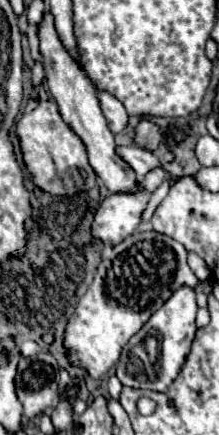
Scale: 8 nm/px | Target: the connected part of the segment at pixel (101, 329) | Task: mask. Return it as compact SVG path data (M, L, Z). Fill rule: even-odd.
M138 231L130 237L126 237L122 243L114 245L112 249L106 249L102 255L102 261L96 269L90 289L80 299L80 303L66 327L64 347L68 349L70 363L84 367L94 379L106 375L116 365L126 341L142 329L142 325L152 317L152 313L156 313L172 297L174 291L178 291L182 285L190 285L190 289L198 287L200 281L190 271L190 267L186 263L186 255L188 255L188 251L178 241L174 241L166 235L160 235L156 231Z

